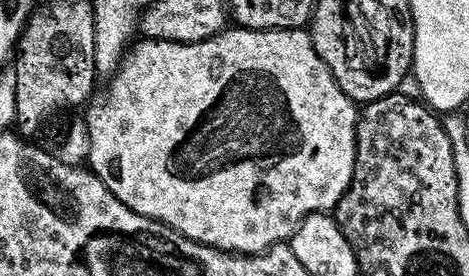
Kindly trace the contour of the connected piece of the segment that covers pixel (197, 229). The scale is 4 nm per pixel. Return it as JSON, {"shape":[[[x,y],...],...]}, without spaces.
{"shape":[[[234,26],[198,43],[147,38],[142,38],[140,42],[134,42],[125,51],[109,79],[111,81],[105,95],[98,94],[88,104],[89,112],[86,110],[83,115],[90,131],[88,166],[93,174],[100,177],[103,185],[107,185],[107,189],[111,189],[111,193],[115,193],[115,197],[119,197],[119,201],[127,205],[127,209],[135,209],[135,213],[143,217],[166,223],[180,235],[194,239],[197,243],[206,243],[208,247],[218,247],[220,251],[232,251],[239,255],[258,255],[260,251],[266,251],[276,243],[292,239],[297,226],[309,215],[329,213],[336,208],[349,187],[355,169],[359,107],[347,97],[347,93],[343,93],[343,89],[337,84],[337,78],[321,60],[318,44],[308,30],[280,27],[253,31],[249,27]]]}

